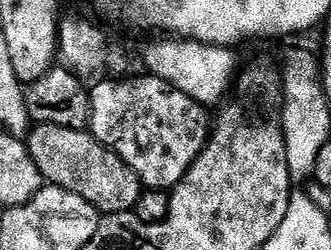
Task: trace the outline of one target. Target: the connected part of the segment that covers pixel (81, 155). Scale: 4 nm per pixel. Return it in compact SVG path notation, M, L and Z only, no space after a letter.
M34 125L29 133L30 154L49 184L79 193L103 214L137 210L138 201L144 192L142 180L134 174L132 167L128 167L128 163L124 163L124 159L100 144L93 133L55 125Z

